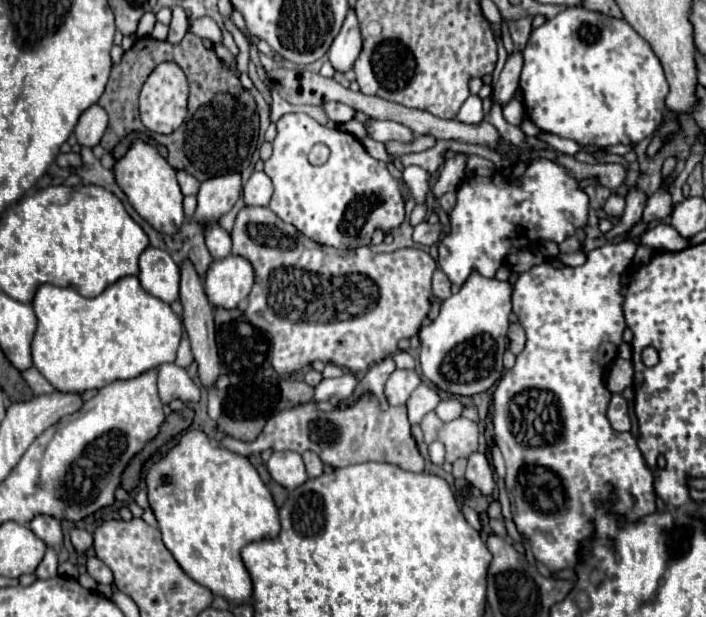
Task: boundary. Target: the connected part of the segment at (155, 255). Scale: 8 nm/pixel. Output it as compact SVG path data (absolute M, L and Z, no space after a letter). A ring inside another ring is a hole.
M147 247L139 257L139 269L139 281L147 293L165 303L179 299L181 271L167 251Z

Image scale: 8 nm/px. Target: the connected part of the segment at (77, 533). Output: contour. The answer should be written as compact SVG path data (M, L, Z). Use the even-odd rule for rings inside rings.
M73 529L71 531L71 543L79 553L87 553L93 547L93 537L83 529Z

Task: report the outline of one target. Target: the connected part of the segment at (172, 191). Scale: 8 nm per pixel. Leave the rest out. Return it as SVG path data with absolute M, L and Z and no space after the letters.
M133 141L127 155L115 163L113 173L119 187L125 191L129 203L133 205L133 209L153 229L165 235L175 235L181 231L185 213L183 213L183 195L175 177L175 169L157 153L155 147L143 141Z

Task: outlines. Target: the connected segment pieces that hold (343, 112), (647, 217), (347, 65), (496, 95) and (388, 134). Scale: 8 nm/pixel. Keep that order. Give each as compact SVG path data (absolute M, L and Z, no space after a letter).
M327 101L321 107L323 107L327 119L333 121L333 123L337 123L337 125L353 119L353 109L349 105L343 105L343 103L337 103L337 101Z
M661 187L657 189L649 201L647 201L647 207L643 211L643 223L651 223L651 221L661 221L665 217L669 217L669 213L673 213L673 199L671 199L671 193L669 189Z
M349 9L345 23L343 23L339 35L335 37L335 41L327 53L335 71L341 71L341 73L349 71L353 67L355 59L359 57L361 47L363 47L363 41L361 41L359 21L355 15L355 9Z
M513 53L513 55L507 59L507 63L505 63L499 81L497 81L495 87L493 87L493 93L491 93L491 101L493 101L493 103L505 107L505 105L513 99L513 95L515 95L515 91L517 91L517 87L519 87L521 67L523 67L523 57L521 57L519 53Z
M369 117L369 121L365 123L365 129L371 139L381 141L381 143L387 143L387 141L409 143L409 141L413 141L413 131L401 123L395 123L395 121L381 121L381 119Z

